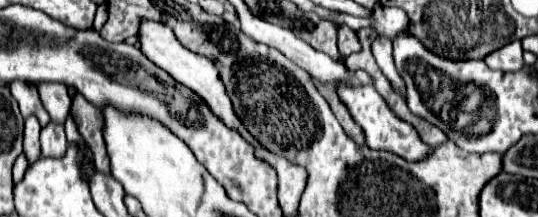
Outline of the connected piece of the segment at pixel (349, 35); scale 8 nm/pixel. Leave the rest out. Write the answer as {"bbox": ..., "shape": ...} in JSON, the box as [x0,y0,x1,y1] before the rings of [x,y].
{"bbox":[336,25,362,63],"shape":[[[336,25],[338,27],[338,51],[340,51],[340,63],[344,63],[344,59],[356,51],[362,49],[360,39],[356,35],[356,31],[352,31],[346,25]]]}

